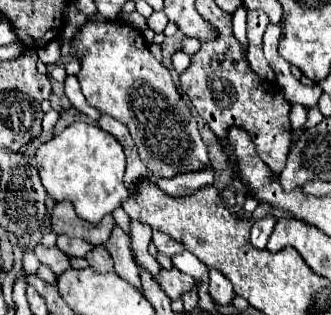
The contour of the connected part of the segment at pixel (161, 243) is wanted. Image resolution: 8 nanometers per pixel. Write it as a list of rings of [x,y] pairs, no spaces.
[[[154,232],[152,234],[152,242],[156,244],[156,248],[158,248],[160,254],[166,254],[170,258],[184,251],[182,242],[177,242],[170,238],[170,236],[162,234],[162,232]]]

